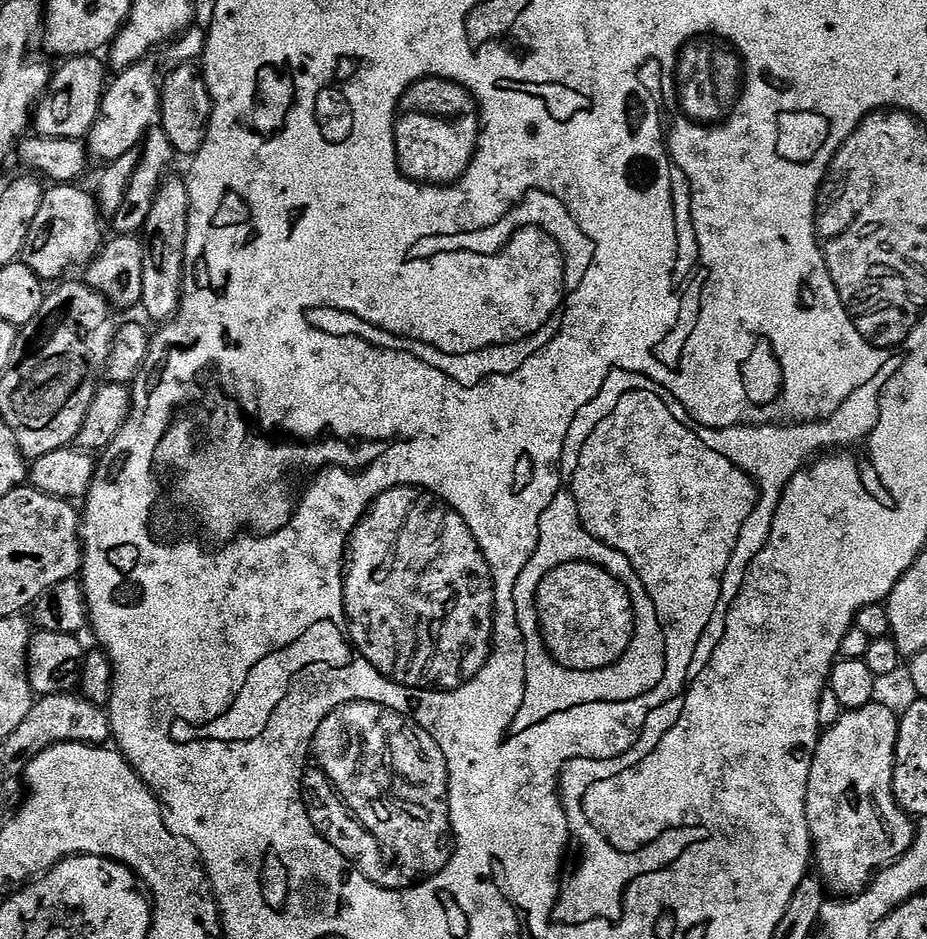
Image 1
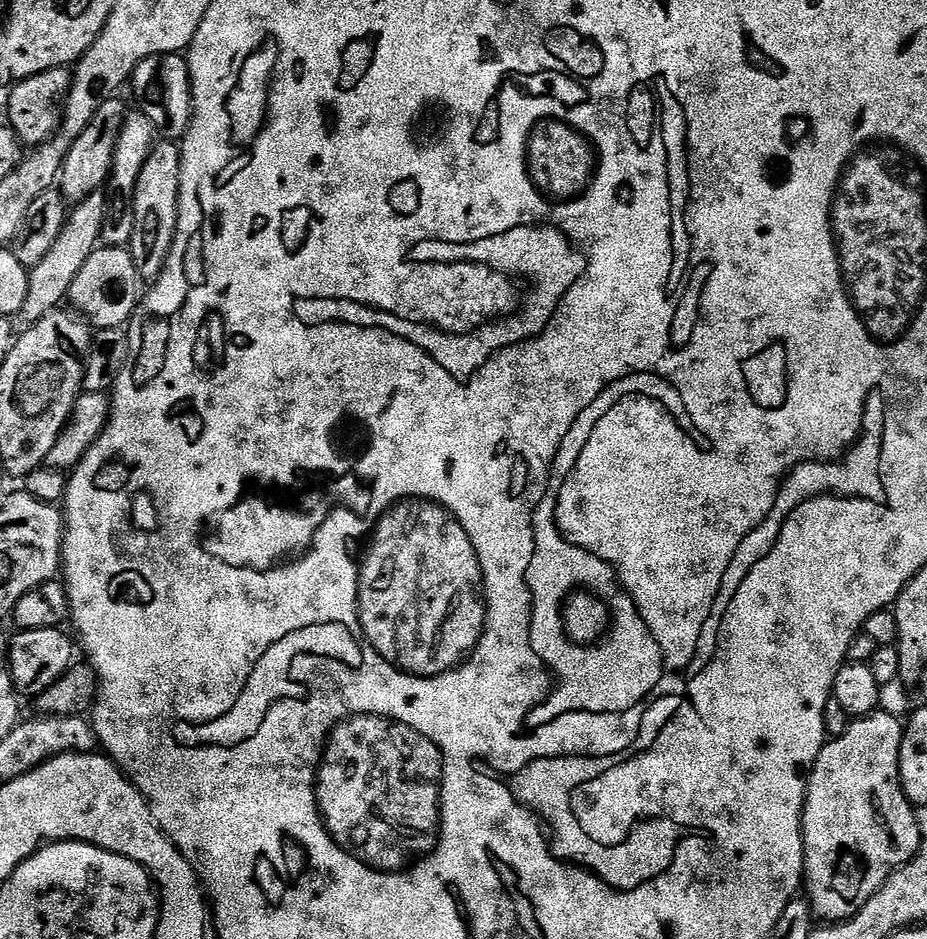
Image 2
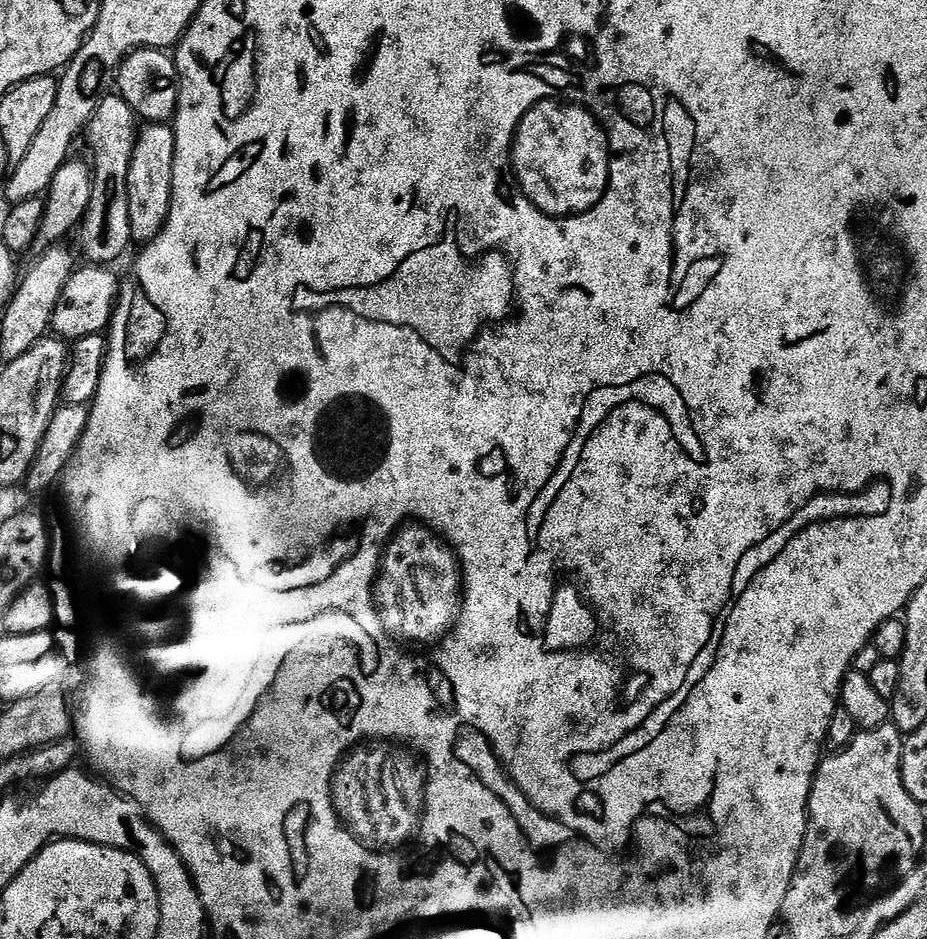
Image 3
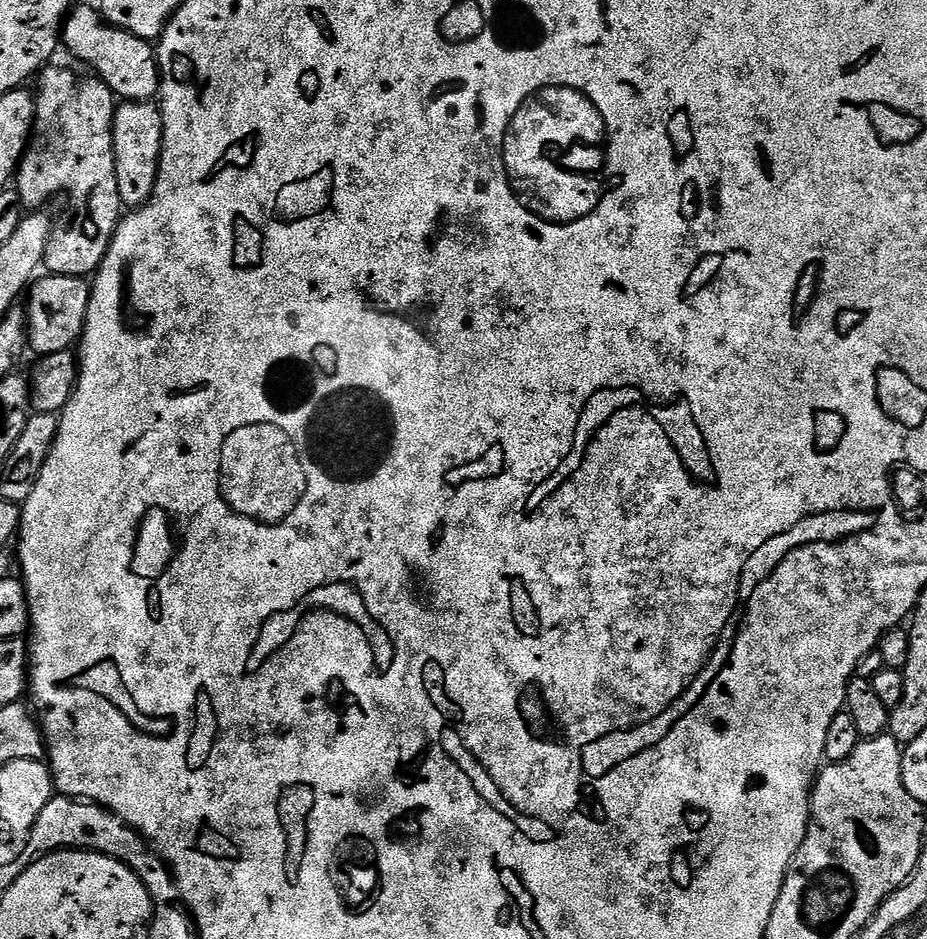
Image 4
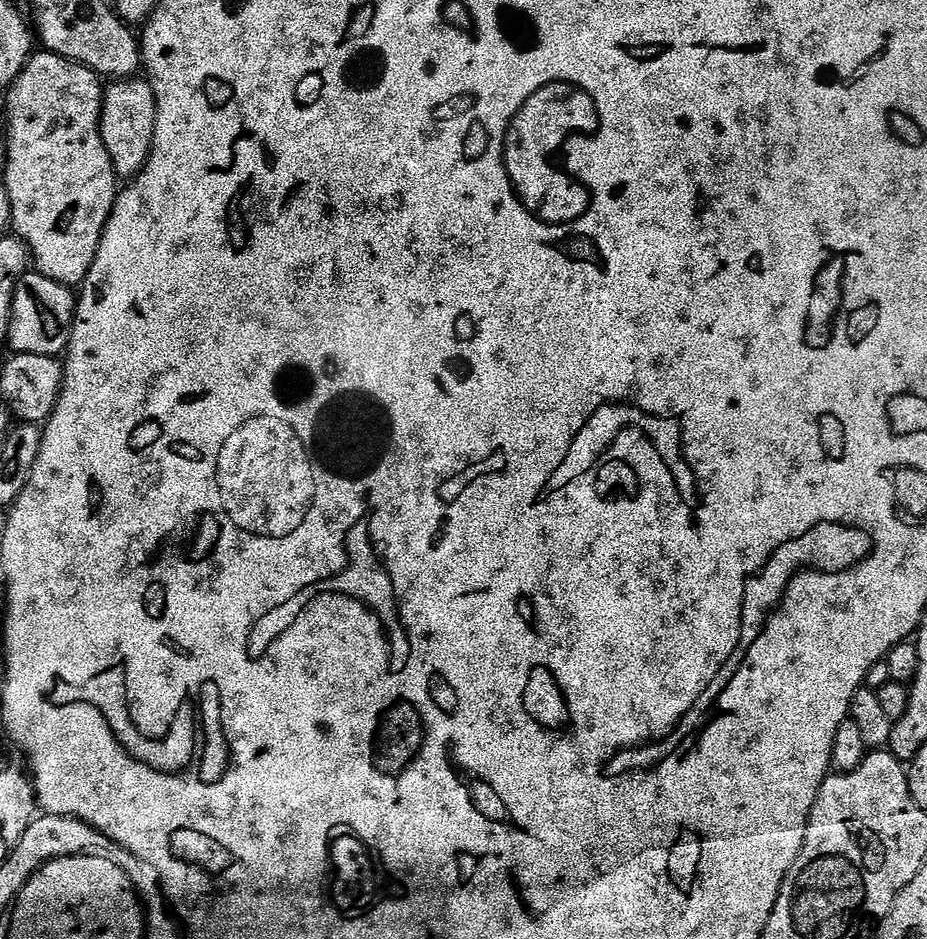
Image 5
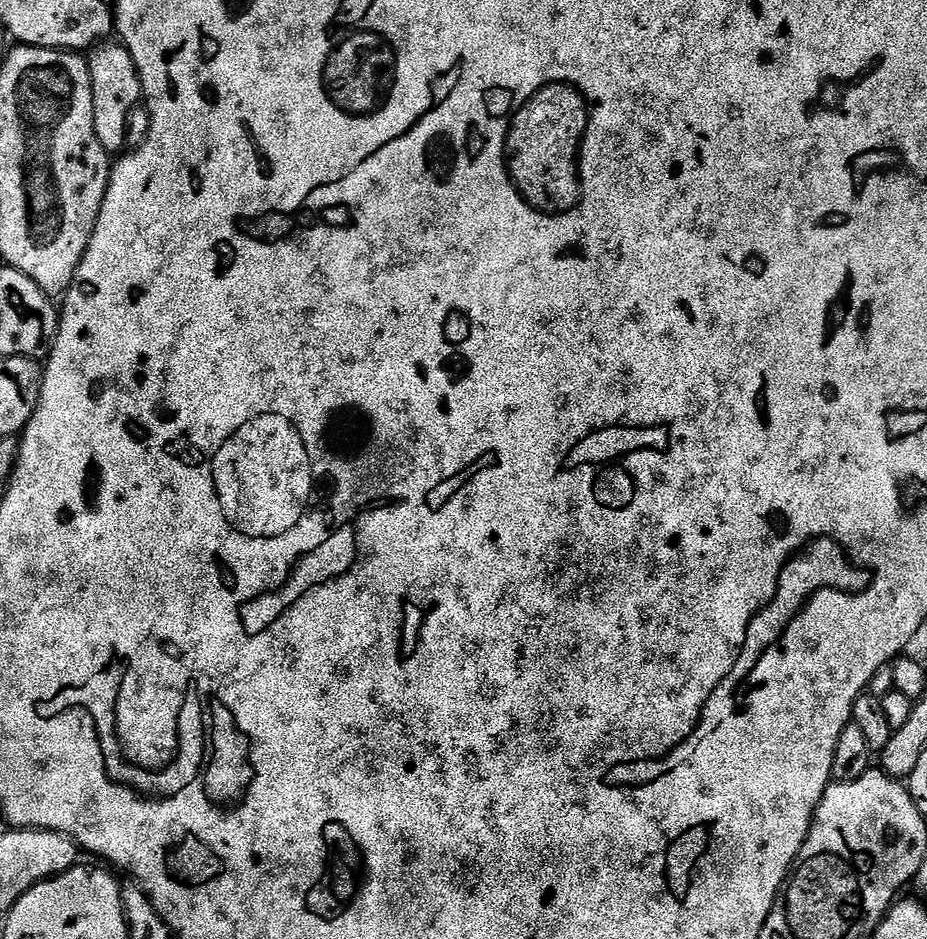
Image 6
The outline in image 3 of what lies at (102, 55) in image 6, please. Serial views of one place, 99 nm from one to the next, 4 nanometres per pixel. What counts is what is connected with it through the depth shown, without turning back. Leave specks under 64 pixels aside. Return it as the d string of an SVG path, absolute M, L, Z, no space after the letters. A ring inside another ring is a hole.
M148 122L136 133L136 144L128 163L126 174L126 206L130 214L132 239L143 246L153 240L164 228L172 201L172 170L174 168L174 150L176 135L164 122Z

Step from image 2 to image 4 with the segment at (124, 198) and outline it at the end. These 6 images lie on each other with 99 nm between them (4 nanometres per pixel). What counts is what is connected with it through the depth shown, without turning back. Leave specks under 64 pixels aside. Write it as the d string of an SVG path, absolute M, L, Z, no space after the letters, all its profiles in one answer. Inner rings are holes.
M48 66L39 73L40 89L35 89L36 118L34 128L39 135L31 141L30 147L20 161L14 177L14 188L29 209L36 210L51 196L60 196L68 192L68 213L55 221L46 246L44 262L47 271L53 276L79 276L88 278L99 268L108 247L112 244L112 235L116 225L122 219L122 205L118 194L116 177L116 155L112 137L112 119L116 117L118 98L99 78L79 80L68 68Z

